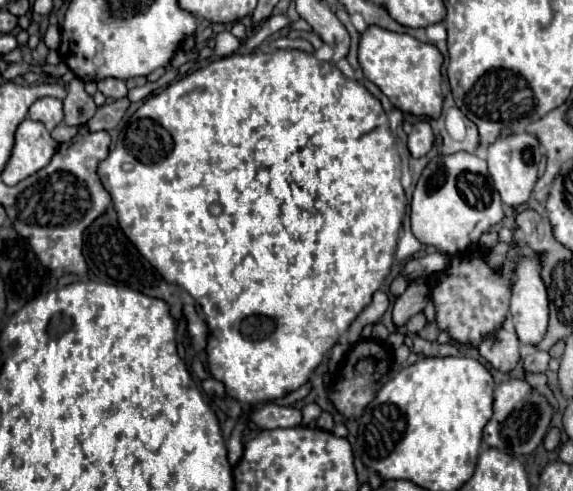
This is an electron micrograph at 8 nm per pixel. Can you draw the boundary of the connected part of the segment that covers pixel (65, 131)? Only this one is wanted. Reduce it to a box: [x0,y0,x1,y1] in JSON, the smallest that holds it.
[51,124,77,144]

